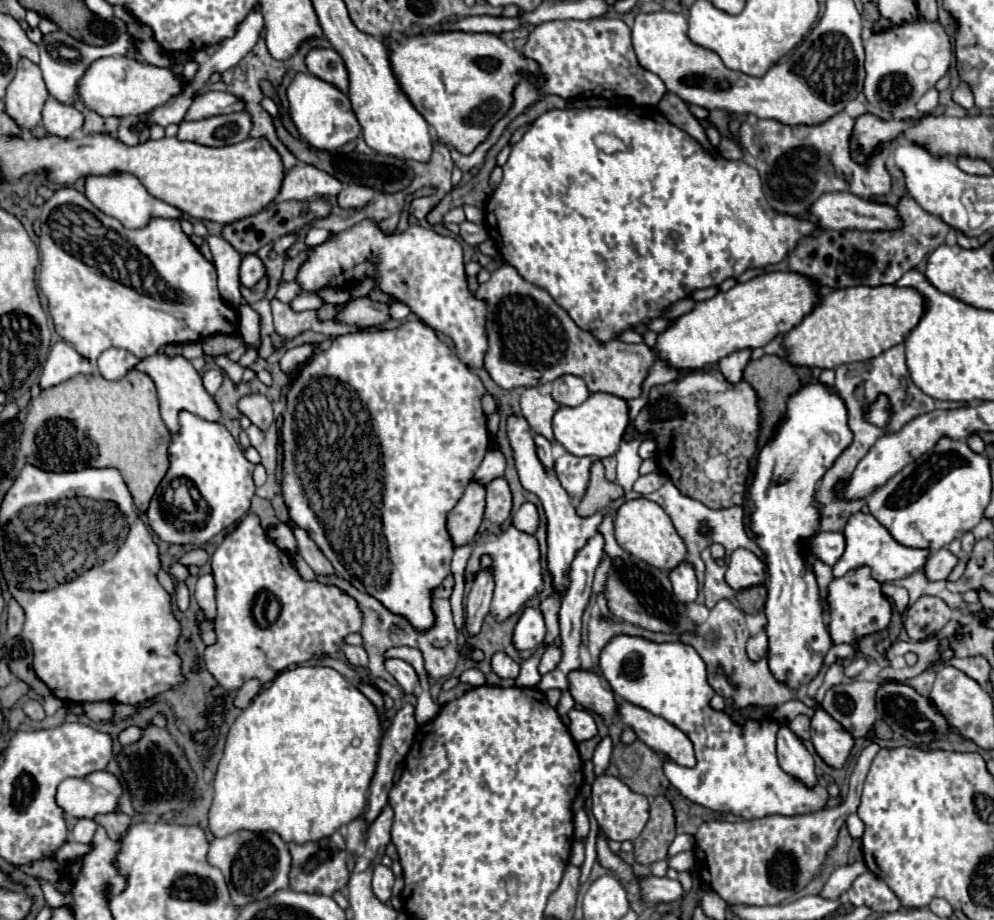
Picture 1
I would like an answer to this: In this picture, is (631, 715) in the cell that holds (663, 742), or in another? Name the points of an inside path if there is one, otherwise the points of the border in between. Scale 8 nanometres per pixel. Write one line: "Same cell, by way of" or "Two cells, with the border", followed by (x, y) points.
Same cell, by way of (661, 740)

